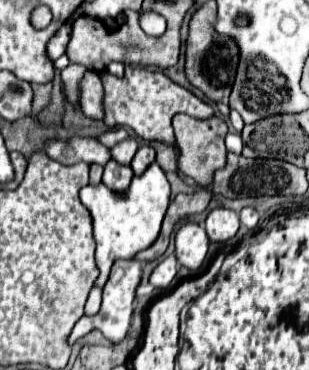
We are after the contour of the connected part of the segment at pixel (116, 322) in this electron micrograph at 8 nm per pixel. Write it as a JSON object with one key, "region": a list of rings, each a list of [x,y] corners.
{"region":[[[116,260],[110,272],[110,278],[104,286],[104,296],[102,296],[102,308],[96,316],[82,316],[72,329],[72,334],[68,336],[68,344],[72,346],[79,338],[87,334],[87,320],[90,320],[92,328],[98,328],[106,340],[110,340],[112,344],[122,342],[128,336],[130,324],[132,324],[132,312],[134,312],[134,296],[136,296],[136,288],[140,284],[142,278],[142,266],[138,260]]]}

